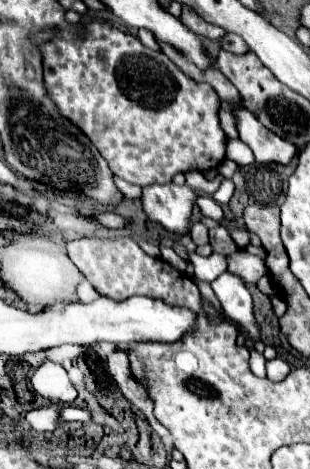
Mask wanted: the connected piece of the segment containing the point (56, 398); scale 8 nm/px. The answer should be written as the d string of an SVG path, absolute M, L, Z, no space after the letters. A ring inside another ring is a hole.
M46 360L32 376L32 386L34 390L44 396L50 398L52 402L74 402L76 400L76 388L70 382L68 372L64 370L62 364Z

